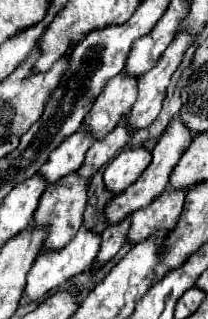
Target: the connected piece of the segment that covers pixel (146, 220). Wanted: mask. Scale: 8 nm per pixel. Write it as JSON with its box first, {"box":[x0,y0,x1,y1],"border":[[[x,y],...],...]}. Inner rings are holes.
{"box":[128,189,186,243],"border":[[[168,189],[160,197],[156,197],[148,207],[132,213],[132,227],[128,231],[128,239],[132,243],[138,243],[150,237],[154,229],[174,229],[184,207],[184,197],[186,189]]]}

